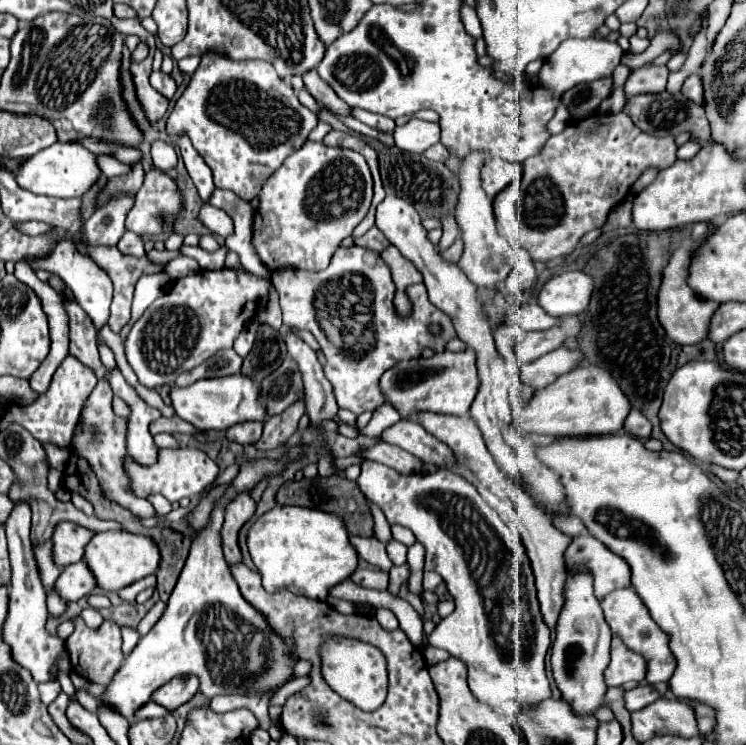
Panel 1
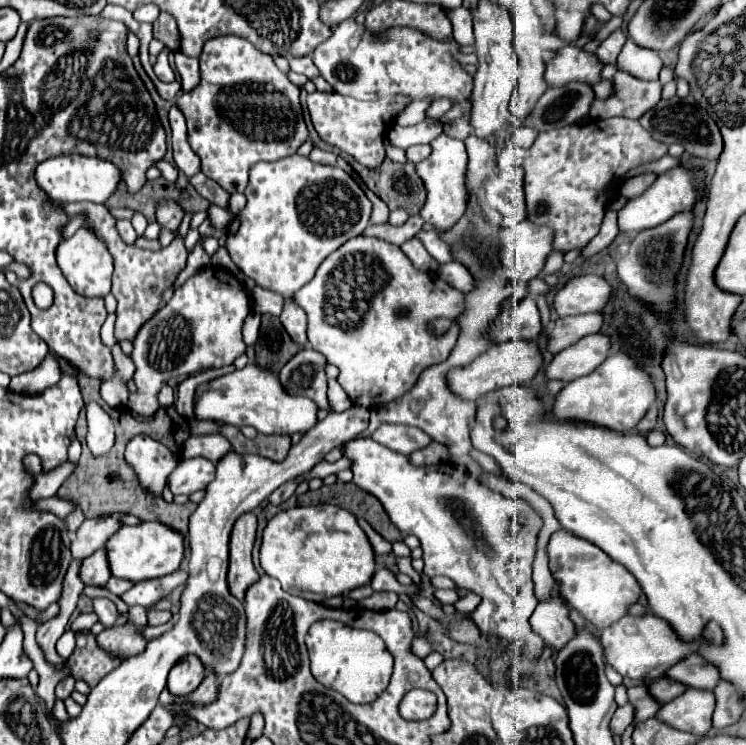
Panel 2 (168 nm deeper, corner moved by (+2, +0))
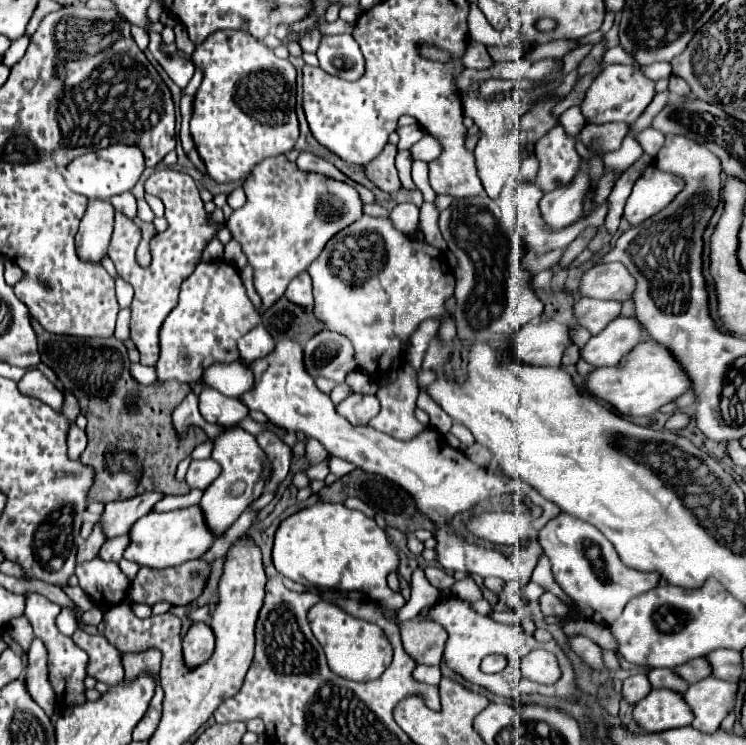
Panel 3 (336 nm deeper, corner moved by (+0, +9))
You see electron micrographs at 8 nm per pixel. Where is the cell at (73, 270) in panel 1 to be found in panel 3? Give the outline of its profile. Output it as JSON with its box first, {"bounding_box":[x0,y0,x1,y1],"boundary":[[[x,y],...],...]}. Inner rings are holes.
{"bounding_box":[76,200,114,262],"boundary":[[[90,200],[88,210],[80,222],[80,230],[76,234],[78,256],[84,260],[100,262],[110,244],[114,228],[114,208],[108,200]]]}

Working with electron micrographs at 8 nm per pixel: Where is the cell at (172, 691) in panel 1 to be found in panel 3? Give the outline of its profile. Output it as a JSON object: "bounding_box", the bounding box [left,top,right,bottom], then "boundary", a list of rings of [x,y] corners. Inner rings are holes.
{"bounding_box":[184,622,214,668],"boundary":[[[194,622],[184,636],[184,660],[190,668],[202,664],[212,656],[214,632],[206,622]]]}

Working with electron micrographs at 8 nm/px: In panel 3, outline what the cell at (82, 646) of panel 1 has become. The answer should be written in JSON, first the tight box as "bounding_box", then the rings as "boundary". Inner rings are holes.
{"bounding_box":[72,630,124,686],"boundary":[[[76,630],[72,640],[90,656],[88,676],[94,676],[96,680],[108,686],[122,682],[124,668],[122,668],[120,652],[104,636],[100,634],[92,636],[92,634],[86,634],[84,630]]]}

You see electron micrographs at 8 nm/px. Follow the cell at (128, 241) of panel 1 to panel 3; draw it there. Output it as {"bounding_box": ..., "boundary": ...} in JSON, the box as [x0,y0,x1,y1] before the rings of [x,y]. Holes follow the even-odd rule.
{"bounding_box":[110,192,136,218],"boundary":[[[130,192],[112,196],[110,202],[112,202],[112,206],[114,206],[118,212],[122,212],[124,216],[128,216],[128,218],[134,218],[134,216],[136,216],[136,198],[134,198]]]}

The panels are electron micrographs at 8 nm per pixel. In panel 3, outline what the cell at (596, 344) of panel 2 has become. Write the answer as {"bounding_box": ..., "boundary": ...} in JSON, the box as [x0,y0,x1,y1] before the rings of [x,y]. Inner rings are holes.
{"bounding_box":[580,316,644,366],"boundary":[[[620,316],[610,322],[604,332],[592,336],[580,356],[594,366],[614,366],[630,352],[630,348],[642,342],[642,332],[644,326],[636,318]]]}

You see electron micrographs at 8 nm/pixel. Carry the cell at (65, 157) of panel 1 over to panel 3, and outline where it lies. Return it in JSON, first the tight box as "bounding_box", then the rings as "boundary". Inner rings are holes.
{"bounding_box":[66,142,146,200],"boundary":[[[114,142],[108,148],[90,152],[86,156],[80,156],[72,160],[66,168],[66,186],[72,192],[78,192],[86,198],[102,198],[108,200],[110,196],[128,192],[134,188],[138,178],[142,176],[146,164],[144,164],[144,154],[136,144],[124,144],[124,142]]]}

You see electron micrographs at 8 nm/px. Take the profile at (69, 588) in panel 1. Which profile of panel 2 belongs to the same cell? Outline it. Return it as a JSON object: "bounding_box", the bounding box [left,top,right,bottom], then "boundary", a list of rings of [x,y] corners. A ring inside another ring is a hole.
{"bounding_box":[80,549,110,587],"boundary":[[[104,549],[92,553],[90,557],[86,557],[82,561],[80,579],[86,585],[92,585],[92,587],[104,587],[106,585],[106,581],[110,579],[110,567],[108,567],[108,561],[106,561]]]}

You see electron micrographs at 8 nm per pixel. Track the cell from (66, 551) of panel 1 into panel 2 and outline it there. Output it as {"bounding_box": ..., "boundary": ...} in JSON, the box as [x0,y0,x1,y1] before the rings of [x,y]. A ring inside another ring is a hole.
{"bounding_box":[72,515,120,559],"boundary":[[[112,515],[112,517],[98,517],[98,519],[86,519],[78,531],[72,537],[72,559],[80,557],[86,559],[90,557],[94,551],[102,549],[104,543],[108,541],[108,537],[118,531],[118,519],[120,515]]]}

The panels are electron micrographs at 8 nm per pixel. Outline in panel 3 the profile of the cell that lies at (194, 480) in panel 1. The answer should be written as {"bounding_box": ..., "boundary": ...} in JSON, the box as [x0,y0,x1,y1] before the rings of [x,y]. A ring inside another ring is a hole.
{"bounding_box":[186,458,220,490],"boundary":[[[212,458],[208,460],[192,460],[188,472],[186,472],[186,482],[190,488],[198,488],[198,490],[206,490],[220,474],[220,464],[216,464]]]}

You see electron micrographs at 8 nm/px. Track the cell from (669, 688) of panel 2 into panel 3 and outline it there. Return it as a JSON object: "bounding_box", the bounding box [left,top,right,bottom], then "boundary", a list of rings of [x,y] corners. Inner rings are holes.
{"bounding_box":[674,658,712,684],"boundary":[[[698,658],[698,660],[690,660],[688,664],[682,664],[678,668],[674,668],[676,674],[680,674],[686,682],[694,684],[694,682],[700,682],[704,680],[706,676],[712,674],[712,666],[706,658]]]}

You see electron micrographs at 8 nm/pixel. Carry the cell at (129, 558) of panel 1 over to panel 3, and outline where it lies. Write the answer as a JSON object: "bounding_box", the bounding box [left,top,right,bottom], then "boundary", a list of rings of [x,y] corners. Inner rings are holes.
{"bounding_box":[124,506,214,568],"boundary":[[[188,506],[172,512],[150,512],[138,520],[130,530],[132,544],[126,548],[124,558],[134,560],[140,566],[150,568],[168,568],[178,566],[186,560],[200,558],[212,544],[214,534],[208,530],[200,506]]]}

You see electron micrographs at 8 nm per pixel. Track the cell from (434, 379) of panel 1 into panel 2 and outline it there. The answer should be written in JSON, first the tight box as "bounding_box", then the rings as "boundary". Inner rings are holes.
{"bounding_box":[446,341,542,401],"boundary":[[[506,341],[500,345],[492,345],[488,351],[484,351],[476,361],[464,365],[464,367],[452,367],[446,373],[448,389],[456,393],[456,397],[466,399],[466,401],[480,401],[484,395],[514,385],[514,383],[528,383],[540,369],[542,363],[542,353],[538,351],[536,341]]]}

